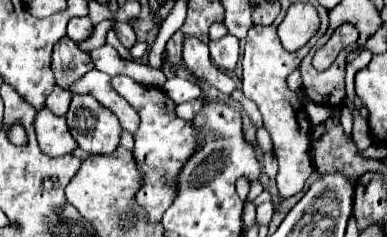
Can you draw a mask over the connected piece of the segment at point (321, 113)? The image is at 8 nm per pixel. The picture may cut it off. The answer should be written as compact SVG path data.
M306 102L306 112L310 116L310 122L314 126L320 126L320 124L326 124L330 118L332 118L332 108L330 106L320 106L316 102Z

